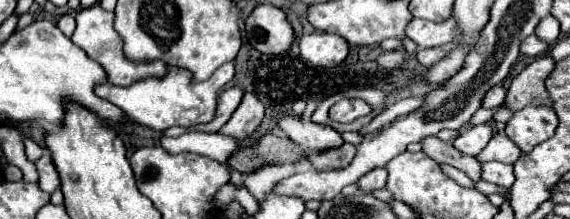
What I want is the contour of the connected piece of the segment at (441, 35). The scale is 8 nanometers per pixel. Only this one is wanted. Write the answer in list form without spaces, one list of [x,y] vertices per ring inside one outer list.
[[[453,17],[443,21],[443,23],[433,23],[433,21],[425,21],[425,19],[413,19],[407,25],[407,37],[411,41],[415,41],[421,49],[453,43],[455,37],[457,37],[455,21],[453,21]]]

